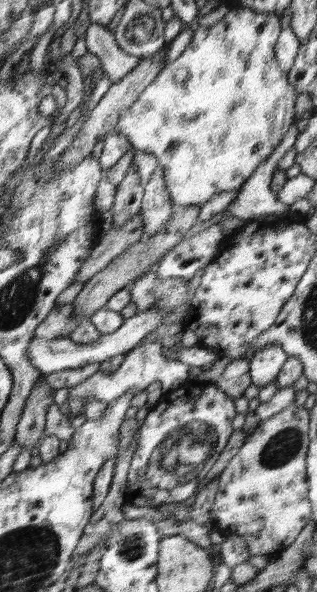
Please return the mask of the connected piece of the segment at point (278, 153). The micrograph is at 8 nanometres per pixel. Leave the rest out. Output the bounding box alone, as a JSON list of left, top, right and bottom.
[224,125,298,220]

